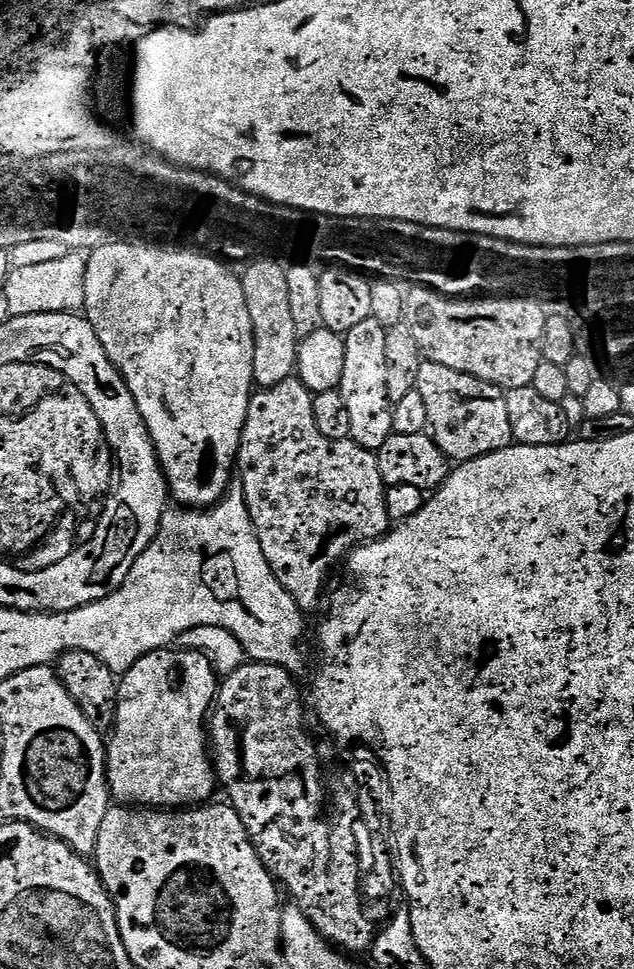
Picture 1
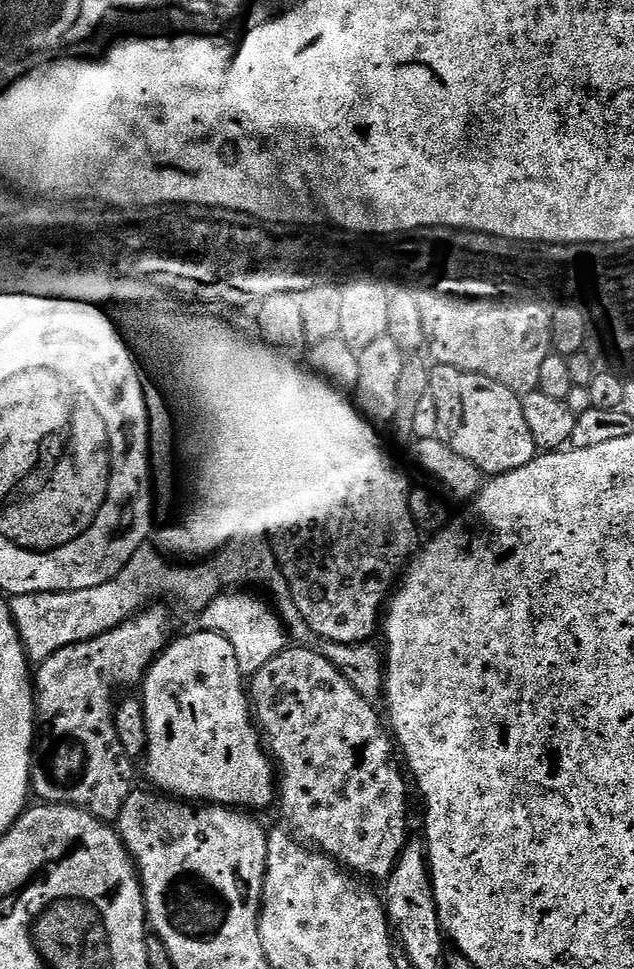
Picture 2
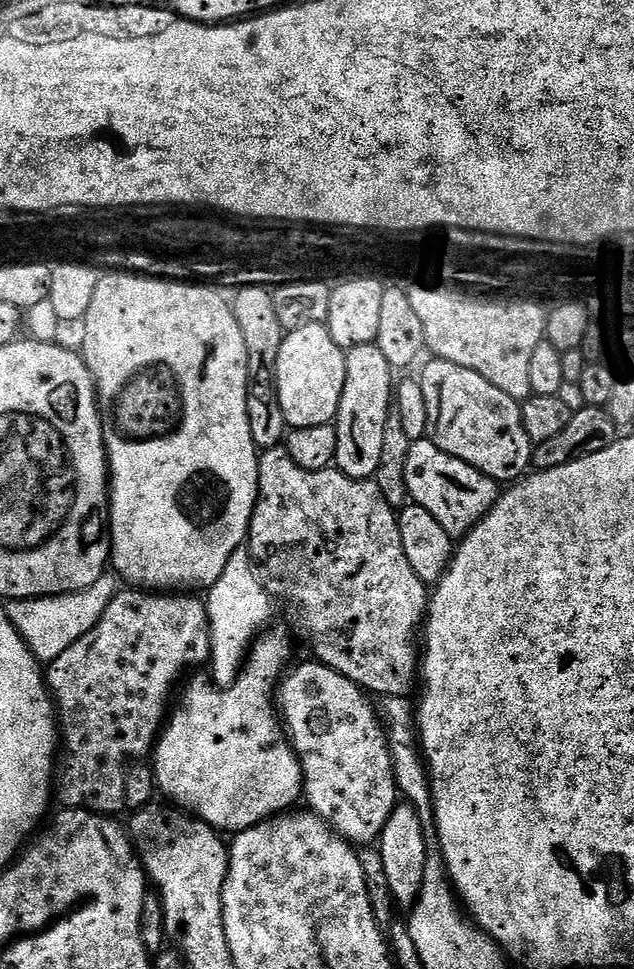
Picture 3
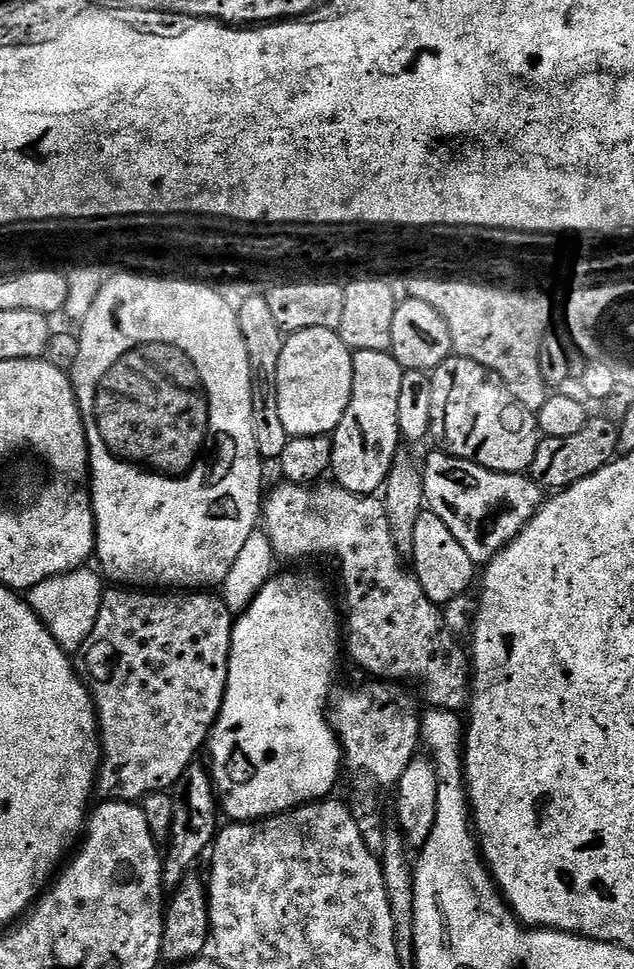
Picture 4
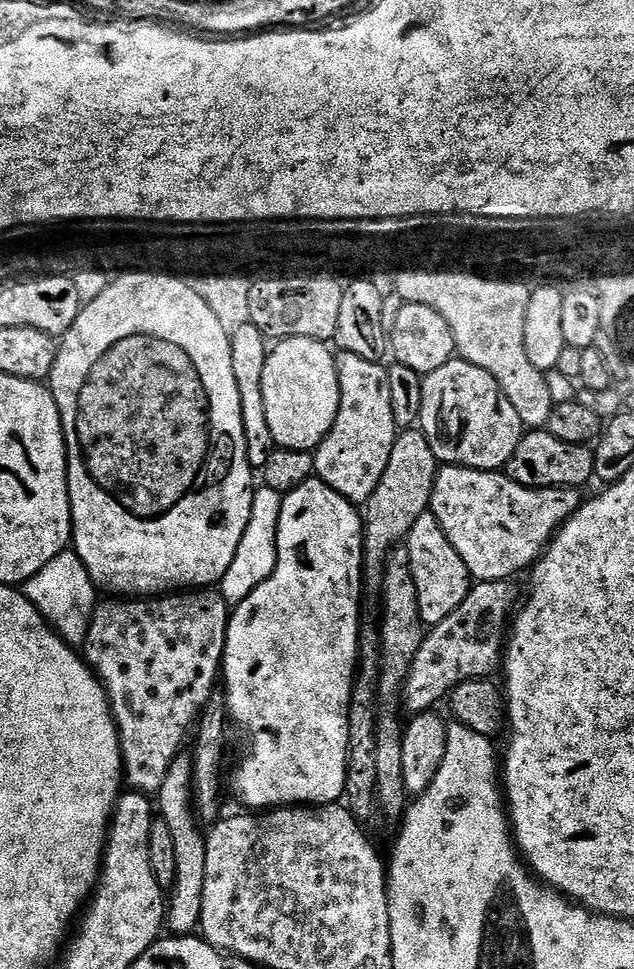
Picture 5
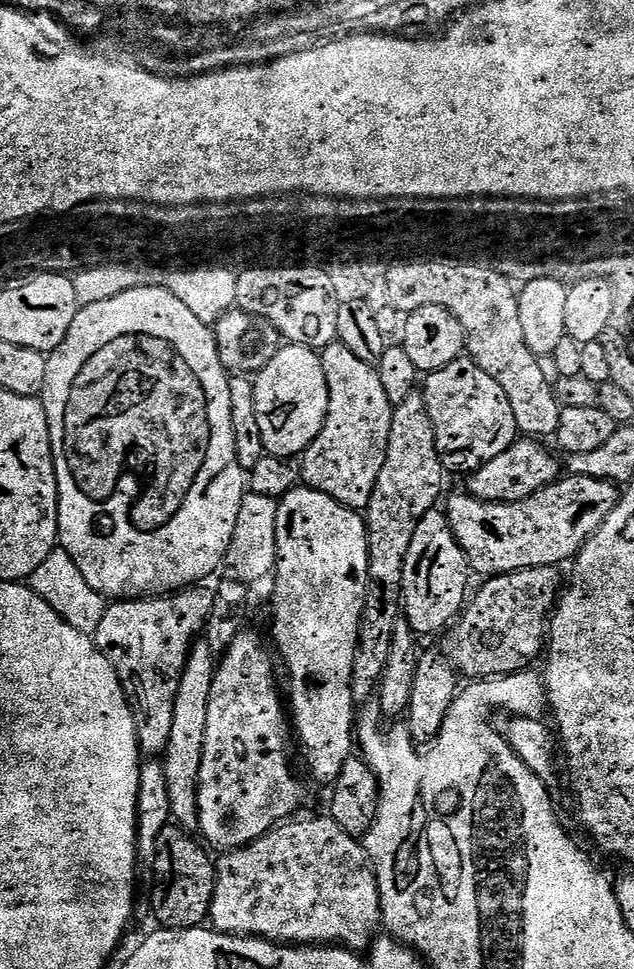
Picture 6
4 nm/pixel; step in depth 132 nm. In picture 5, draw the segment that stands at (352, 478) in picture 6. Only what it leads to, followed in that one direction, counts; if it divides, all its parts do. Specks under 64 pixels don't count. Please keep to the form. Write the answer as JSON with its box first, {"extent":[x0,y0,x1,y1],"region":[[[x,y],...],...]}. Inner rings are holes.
{"extent":[314,351,398,506],"region":[[[341,351],[336,356],[336,369],[340,383],[338,418],[330,434],[326,434],[323,442],[314,449],[315,475],[326,487],[342,494],[342,498],[364,506],[378,482],[382,482],[382,474],[386,474],[386,462],[390,462],[390,450],[394,450],[398,435],[394,406],[390,406],[388,368],[375,360]]]}

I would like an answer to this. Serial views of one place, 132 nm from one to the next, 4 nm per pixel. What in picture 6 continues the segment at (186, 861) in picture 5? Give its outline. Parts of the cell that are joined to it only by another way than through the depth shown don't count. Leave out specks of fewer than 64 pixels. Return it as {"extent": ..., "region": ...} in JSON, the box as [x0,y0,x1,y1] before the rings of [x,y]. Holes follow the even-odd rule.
{"extent":[162,638,217,832],"region":[[[205,638],[197,639],[187,656],[183,668],[182,681],[174,706],[174,723],[170,728],[167,750],[162,757],[166,770],[166,786],[169,787],[171,814],[181,828],[194,832],[199,829],[197,822],[197,786],[198,771],[202,766],[202,749],[205,746],[207,711],[210,693],[213,690],[213,676],[216,673],[217,657],[212,654],[209,642]]]}

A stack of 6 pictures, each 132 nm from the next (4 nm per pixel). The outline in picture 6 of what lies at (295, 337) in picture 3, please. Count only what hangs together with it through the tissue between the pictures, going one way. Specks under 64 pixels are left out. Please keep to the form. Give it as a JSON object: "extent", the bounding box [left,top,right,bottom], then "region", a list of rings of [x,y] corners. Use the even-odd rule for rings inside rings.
{"extent":[254,343,328,457],"region":[[[289,343],[254,376],[254,410],[262,429],[264,451],[269,456],[299,457],[322,430],[328,413],[328,387],[320,352]]]}

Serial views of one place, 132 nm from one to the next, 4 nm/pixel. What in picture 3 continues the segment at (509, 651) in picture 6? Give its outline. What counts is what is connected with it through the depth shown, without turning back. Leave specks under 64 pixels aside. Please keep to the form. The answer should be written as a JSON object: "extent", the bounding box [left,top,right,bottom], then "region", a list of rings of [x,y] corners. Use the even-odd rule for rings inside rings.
{"extent":[278,662,398,845],"region":[[[319,662],[311,663],[300,664],[293,672],[291,669],[278,688],[278,708],[282,713],[287,735],[304,766],[307,807],[328,820],[353,845],[375,845],[398,803],[395,766],[388,733],[381,717],[376,717],[377,705],[375,708],[368,701],[370,696],[365,689],[342,673],[335,672],[330,666]]]}

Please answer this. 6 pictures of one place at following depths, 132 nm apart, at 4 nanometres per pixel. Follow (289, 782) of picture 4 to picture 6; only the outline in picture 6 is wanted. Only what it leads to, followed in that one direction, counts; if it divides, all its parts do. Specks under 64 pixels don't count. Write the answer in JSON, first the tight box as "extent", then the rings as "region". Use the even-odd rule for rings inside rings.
{"extent":[272,486,368,785],"region":[[[298,486],[294,491],[288,492],[285,496],[280,497],[278,501],[278,526],[276,527],[276,567],[274,569],[274,581],[276,580],[276,585],[272,588],[272,630],[276,638],[276,644],[274,640],[275,649],[278,651],[279,659],[282,661],[282,668],[288,671],[288,688],[286,684],[286,704],[290,709],[290,719],[292,721],[292,726],[294,729],[295,739],[298,741],[299,747],[300,744],[304,747],[304,758],[308,762],[308,770],[312,774],[313,778],[316,780],[321,780],[322,783],[331,785],[338,777],[339,772],[343,768],[343,764],[347,762],[350,757],[350,752],[347,751],[347,748],[354,744],[354,728],[348,725],[348,707],[353,707],[354,701],[351,694],[351,671],[354,668],[355,652],[356,647],[359,645],[359,628],[360,628],[360,619],[363,616],[364,608],[364,596],[367,594],[368,586],[368,526],[365,520],[365,517],[361,515],[359,511],[355,508],[347,508],[338,503],[334,498],[330,498],[326,494],[322,494],[318,490],[307,486]]]}

